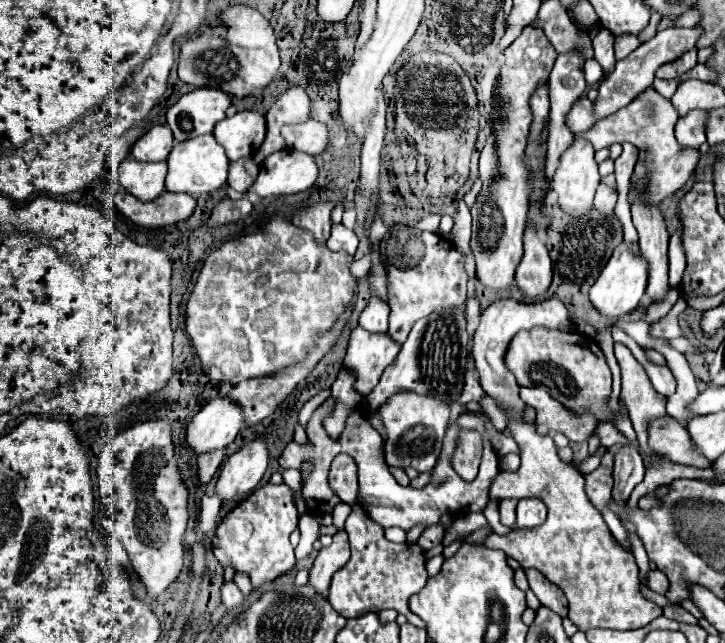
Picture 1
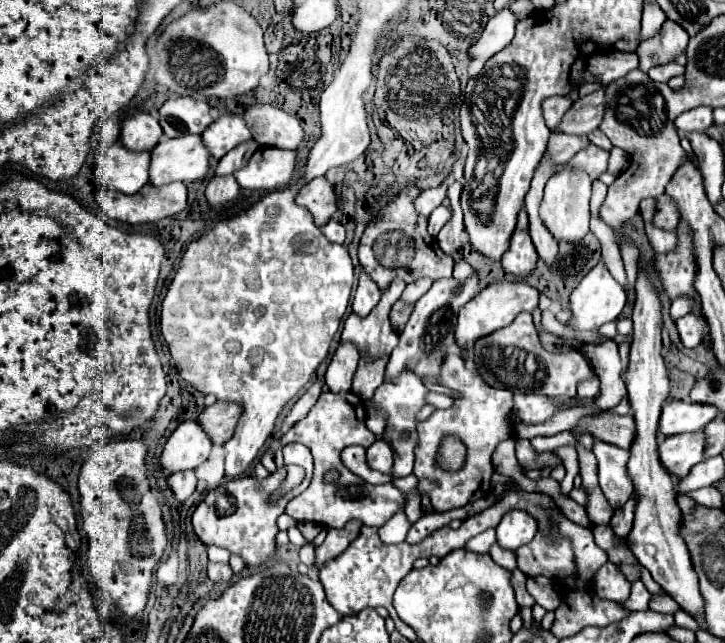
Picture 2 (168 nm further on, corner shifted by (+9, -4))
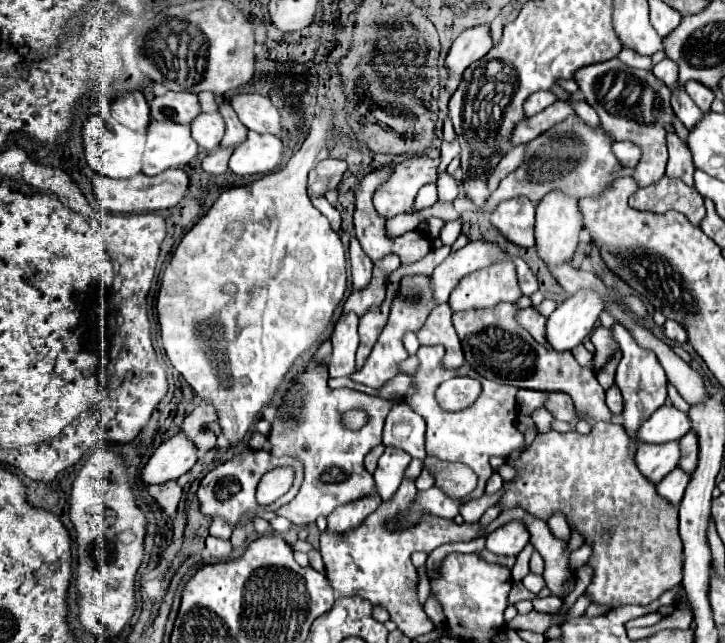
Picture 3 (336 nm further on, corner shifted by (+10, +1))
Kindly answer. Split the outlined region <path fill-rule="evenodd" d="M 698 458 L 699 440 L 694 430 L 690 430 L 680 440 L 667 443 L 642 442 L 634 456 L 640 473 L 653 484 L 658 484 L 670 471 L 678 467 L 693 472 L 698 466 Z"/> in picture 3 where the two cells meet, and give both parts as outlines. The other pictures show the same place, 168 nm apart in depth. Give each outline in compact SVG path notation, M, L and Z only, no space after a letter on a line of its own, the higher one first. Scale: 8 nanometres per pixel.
M690 430L685 437L680 438L679 443L682 455L681 464L678 467L688 472L693 472L693 470L696 470L696 466L698 466L699 458L699 440L696 432Z
M679 440L657 444L642 442L638 446L634 460L640 473L648 481L658 484L670 471L678 468L681 464L681 455Z

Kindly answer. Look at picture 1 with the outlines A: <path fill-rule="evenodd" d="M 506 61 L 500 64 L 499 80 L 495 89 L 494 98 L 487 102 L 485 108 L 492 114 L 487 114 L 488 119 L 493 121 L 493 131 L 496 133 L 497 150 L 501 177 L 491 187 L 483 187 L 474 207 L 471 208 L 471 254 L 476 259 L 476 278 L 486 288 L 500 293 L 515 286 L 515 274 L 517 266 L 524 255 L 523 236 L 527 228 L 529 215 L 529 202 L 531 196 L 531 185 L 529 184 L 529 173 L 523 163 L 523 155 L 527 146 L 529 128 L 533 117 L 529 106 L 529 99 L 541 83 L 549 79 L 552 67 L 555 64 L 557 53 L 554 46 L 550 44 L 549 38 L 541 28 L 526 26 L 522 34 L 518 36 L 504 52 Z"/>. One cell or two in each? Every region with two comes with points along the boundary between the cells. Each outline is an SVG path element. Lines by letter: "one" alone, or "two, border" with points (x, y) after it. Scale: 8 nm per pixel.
A: one

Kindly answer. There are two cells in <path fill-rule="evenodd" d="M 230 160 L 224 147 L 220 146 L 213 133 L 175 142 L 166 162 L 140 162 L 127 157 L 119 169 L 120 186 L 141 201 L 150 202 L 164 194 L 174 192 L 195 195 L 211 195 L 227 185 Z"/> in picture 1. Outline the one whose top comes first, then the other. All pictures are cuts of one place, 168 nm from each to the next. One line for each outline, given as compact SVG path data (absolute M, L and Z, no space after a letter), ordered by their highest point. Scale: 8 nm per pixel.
M213 133L197 136L197 138L185 140L185 142L175 142L166 164L168 173L165 178L165 186L168 192L191 194L195 197L209 196L227 185L230 160L226 156L224 147L218 144Z
M127 157L119 169L120 186L141 201L150 202L166 191L166 162L140 162Z

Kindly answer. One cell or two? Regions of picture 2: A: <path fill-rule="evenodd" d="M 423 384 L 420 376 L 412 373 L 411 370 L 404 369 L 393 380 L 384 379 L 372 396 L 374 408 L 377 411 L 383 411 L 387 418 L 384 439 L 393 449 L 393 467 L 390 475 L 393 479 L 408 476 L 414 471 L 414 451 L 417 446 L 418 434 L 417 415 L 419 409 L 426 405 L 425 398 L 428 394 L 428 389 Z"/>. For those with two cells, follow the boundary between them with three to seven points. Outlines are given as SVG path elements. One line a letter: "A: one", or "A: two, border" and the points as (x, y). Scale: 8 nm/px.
A: one

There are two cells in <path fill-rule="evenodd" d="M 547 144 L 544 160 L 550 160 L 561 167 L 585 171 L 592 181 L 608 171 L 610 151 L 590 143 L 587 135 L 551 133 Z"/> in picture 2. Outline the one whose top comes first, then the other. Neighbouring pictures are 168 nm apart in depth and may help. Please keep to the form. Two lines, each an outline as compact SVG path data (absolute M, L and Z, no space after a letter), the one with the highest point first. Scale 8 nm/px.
M551 133L547 144L544 160L550 160L563 167L567 161L574 157L575 153L590 145L590 141L587 139L587 135Z
M593 143L575 153L571 160L567 161L563 167L577 168L585 171L592 181L597 180L601 174L608 171L608 160L610 151L599 149Z

